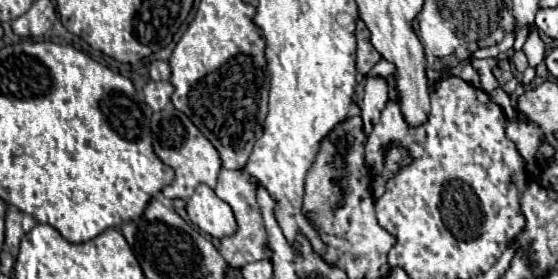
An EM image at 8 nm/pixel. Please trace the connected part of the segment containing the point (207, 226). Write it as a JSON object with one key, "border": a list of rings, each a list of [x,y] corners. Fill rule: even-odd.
{"border":[[[198,185],[186,203],[188,219],[204,233],[222,239],[236,231],[236,219],[228,203],[224,203],[208,185]]]}

